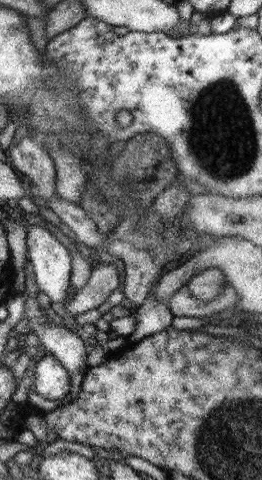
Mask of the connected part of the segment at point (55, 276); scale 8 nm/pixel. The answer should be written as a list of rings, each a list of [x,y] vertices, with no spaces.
[[[30,225],[26,232],[28,256],[40,292],[47,294],[51,303],[63,303],[72,271],[69,251],[47,227]]]

